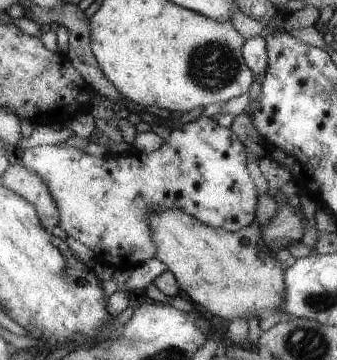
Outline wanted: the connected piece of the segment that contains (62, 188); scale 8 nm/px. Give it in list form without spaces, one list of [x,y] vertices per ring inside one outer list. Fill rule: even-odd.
[[[199,116],[196,120],[183,124],[182,128],[172,129],[171,135],[163,140],[159,147],[152,148],[152,152],[149,152],[148,149],[143,152],[128,154],[125,157],[112,154],[104,157],[95,157],[82,149],[67,145],[66,142],[61,142],[51,145],[31,146],[30,148],[17,151],[16,155],[22,164],[30,167],[47,184],[50,194],[58,205],[60,217],[58,226],[65,230],[68,236],[74,237],[77,241],[81,241],[83,245],[89,247],[97,260],[103,262],[108,267],[114,268],[117,274],[127,275],[156,255],[156,243],[153,241],[152,229],[150,228],[150,216],[155,211],[161,209],[183,210],[187,215],[194,217],[198,222],[204,223],[206,226],[221,228],[228,232],[239,231],[256,220],[255,211],[258,194],[255,182],[253,182],[253,178],[251,178],[247,170],[247,153],[245,150],[241,140],[239,140],[231,128],[222,127],[211,116]]]

